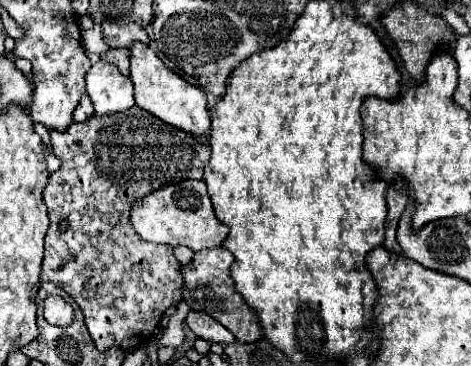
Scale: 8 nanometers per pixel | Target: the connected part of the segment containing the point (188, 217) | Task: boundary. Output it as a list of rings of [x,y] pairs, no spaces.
[[[185,180],[181,184],[165,186],[151,196],[145,196],[139,204],[133,206],[131,224],[135,232],[155,244],[169,244],[169,246],[187,246],[193,252],[205,248],[219,248],[229,234],[229,228],[215,218],[207,184],[203,180]]]

